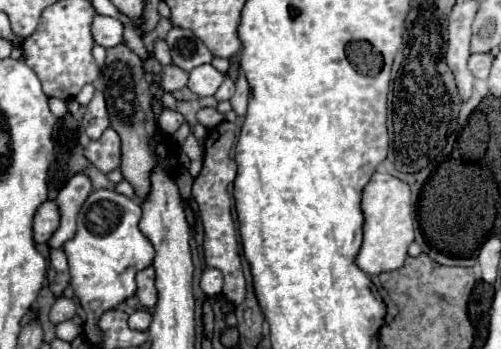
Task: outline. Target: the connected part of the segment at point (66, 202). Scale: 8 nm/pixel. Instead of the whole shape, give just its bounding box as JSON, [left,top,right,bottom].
[49,173,91,247]

